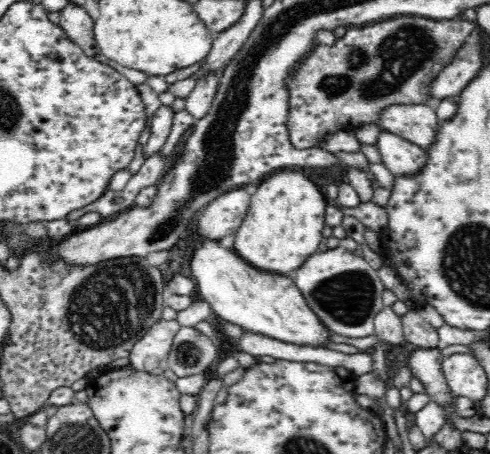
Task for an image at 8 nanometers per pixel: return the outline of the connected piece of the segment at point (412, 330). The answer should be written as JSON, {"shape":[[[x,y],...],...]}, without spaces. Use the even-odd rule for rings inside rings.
{"shape":[[[410,311],[401,318],[405,341],[421,349],[439,347],[439,333],[417,311]]]}

